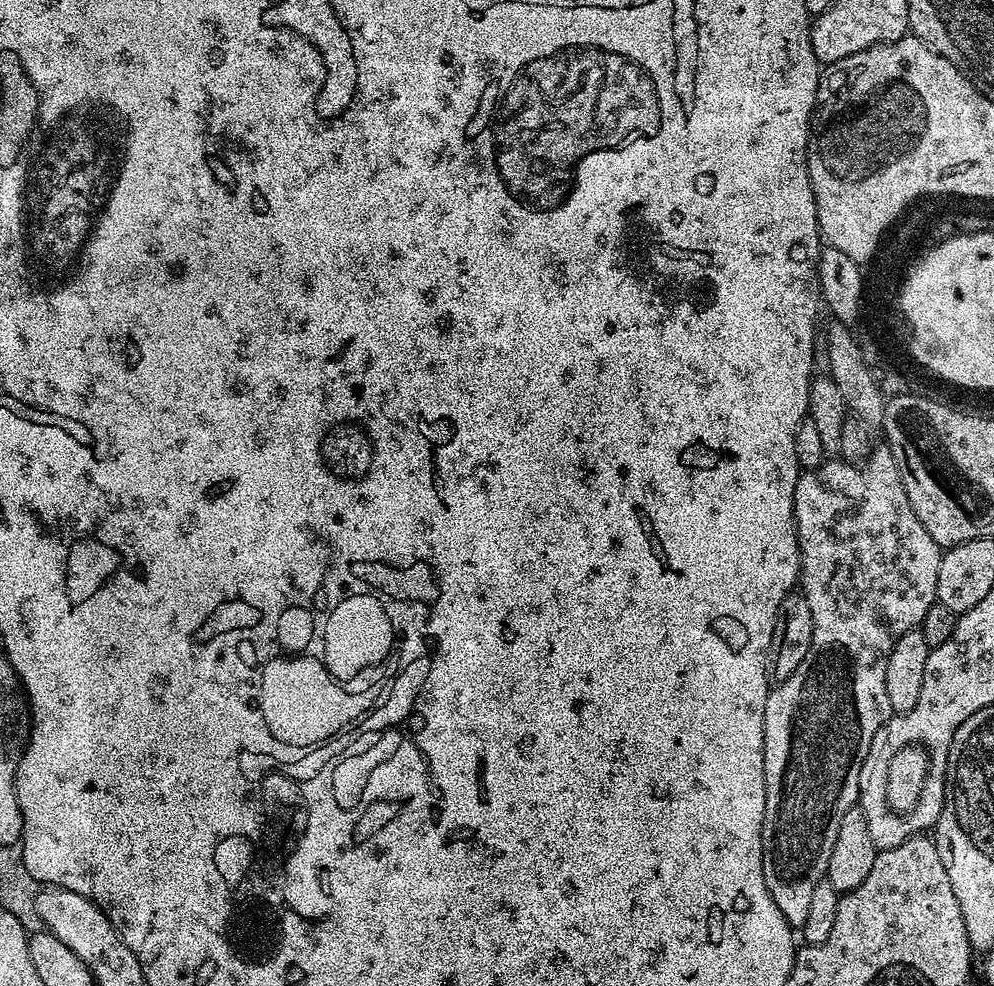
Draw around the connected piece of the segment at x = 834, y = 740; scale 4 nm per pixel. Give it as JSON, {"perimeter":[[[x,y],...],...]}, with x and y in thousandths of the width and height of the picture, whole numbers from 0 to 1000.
{"perimeter":[[[892,452],[878,453],[876,460],[868,471],[855,471],[848,465],[833,465],[821,475],[806,478],[803,489],[799,493],[799,521],[801,522],[801,545],[805,551],[805,586],[804,595],[815,615],[815,623],[819,627],[819,643],[815,651],[815,659],[803,680],[795,684],[795,688],[784,691],[774,701],[771,708],[771,724],[769,725],[769,788],[771,789],[771,826],[767,834],[767,886],[771,890],[771,903],[775,903],[775,911],[779,911],[779,919],[787,925],[787,931],[799,943],[808,942],[811,927],[815,923],[815,910],[819,907],[819,899],[833,887],[835,866],[839,862],[839,850],[843,850],[843,838],[847,838],[847,826],[851,822],[862,818],[867,798],[866,783],[874,770],[873,762],[877,759],[877,749],[886,745],[898,725],[895,708],[891,704],[891,671],[907,643],[925,638],[928,627],[932,627],[932,619],[943,612],[944,574],[948,557],[936,546],[932,533],[924,529],[924,521],[915,513],[915,505],[911,505],[911,497],[907,493],[907,485],[903,477],[903,469],[899,469],[899,460]]]}

